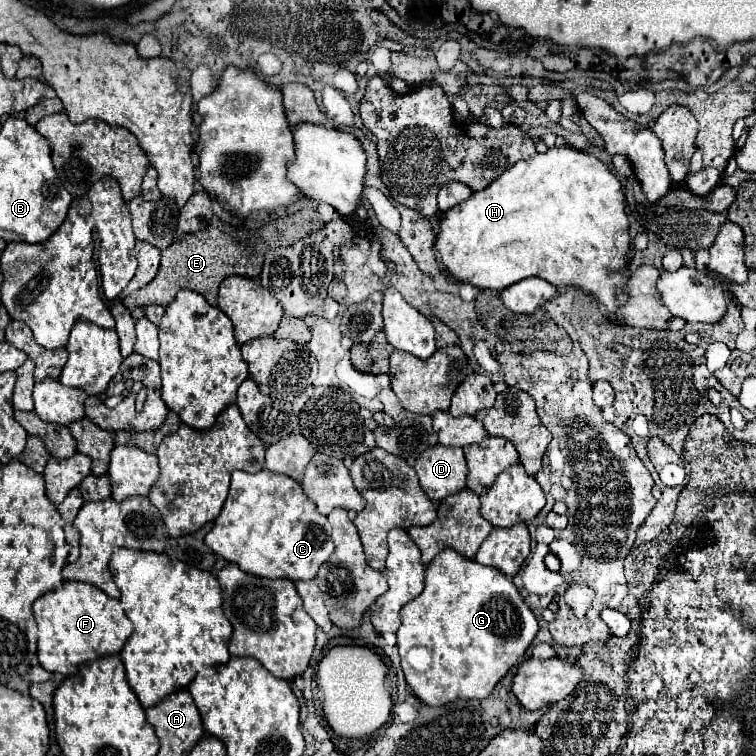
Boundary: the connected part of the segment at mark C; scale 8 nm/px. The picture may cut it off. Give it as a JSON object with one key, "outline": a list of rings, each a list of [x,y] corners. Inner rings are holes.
{"outline":[[[238,470],[232,472],[224,508],[204,540],[214,554],[248,574],[298,582],[316,578],[322,562],[334,552],[330,530],[328,518],[316,510],[314,502],[306,498],[296,480],[270,470],[256,474]]]}

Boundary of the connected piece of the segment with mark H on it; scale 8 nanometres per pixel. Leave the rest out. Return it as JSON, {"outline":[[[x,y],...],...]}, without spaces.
{"outline":[[[564,146],[564,148],[550,148],[546,154],[534,154],[528,160],[520,160],[516,162],[512,168],[508,168],[502,176],[498,176],[490,186],[486,186],[484,190],[474,192],[466,202],[460,202],[458,206],[450,208],[446,214],[442,214],[440,218],[440,232],[436,236],[436,244],[434,244],[438,258],[446,270],[446,276],[452,282],[468,282],[480,290],[504,290],[506,286],[516,284],[518,280],[530,278],[530,276],[538,276],[554,286],[574,286],[580,290],[586,290],[588,294],[592,294],[598,304],[602,304],[606,308],[608,314],[616,314],[618,308],[626,302],[628,294],[626,294],[626,282],[628,282],[628,274],[624,274],[624,270],[628,268],[628,250],[630,250],[630,234],[628,234],[628,218],[624,212],[624,192],[620,186],[620,180],[608,170],[608,166],[604,162],[600,162],[594,154],[586,154],[580,152],[576,148]]]}

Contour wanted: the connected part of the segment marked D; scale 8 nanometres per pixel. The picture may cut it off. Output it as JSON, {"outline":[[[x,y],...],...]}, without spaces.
{"outline":[[[432,446],[416,460],[416,472],[420,478],[420,488],[430,500],[444,500],[466,488],[466,460],[460,448]]]}

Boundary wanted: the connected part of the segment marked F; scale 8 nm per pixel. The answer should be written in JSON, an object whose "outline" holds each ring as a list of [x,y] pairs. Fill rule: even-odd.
{"outline":[[[64,582],[58,590],[40,596],[34,602],[34,618],[40,628],[38,660],[42,668],[66,678],[74,676],[84,662],[118,654],[134,630],[118,600],[84,582]]]}

